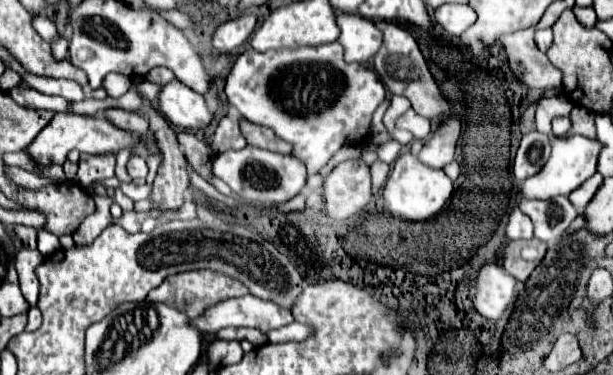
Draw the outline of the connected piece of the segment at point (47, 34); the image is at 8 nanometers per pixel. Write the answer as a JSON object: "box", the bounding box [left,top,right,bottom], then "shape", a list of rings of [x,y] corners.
{"box":[34,17,60,43],"shape":[[[34,17],[34,29],[46,43],[54,43],[60,35],[56,31],[56,25],[48,17]]]}

